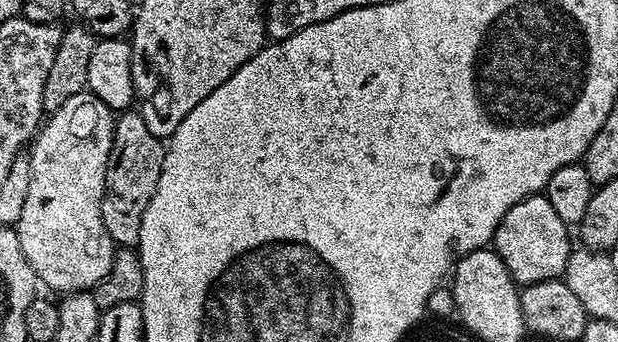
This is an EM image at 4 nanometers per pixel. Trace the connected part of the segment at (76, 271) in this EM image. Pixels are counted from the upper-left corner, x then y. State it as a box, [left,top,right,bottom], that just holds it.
[16,92,116,296]

